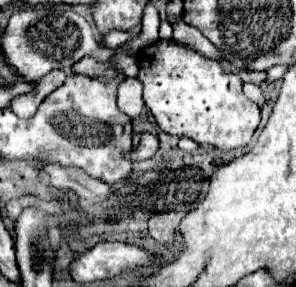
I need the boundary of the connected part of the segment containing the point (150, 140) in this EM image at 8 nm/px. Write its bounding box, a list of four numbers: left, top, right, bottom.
[128,134,158,162]

